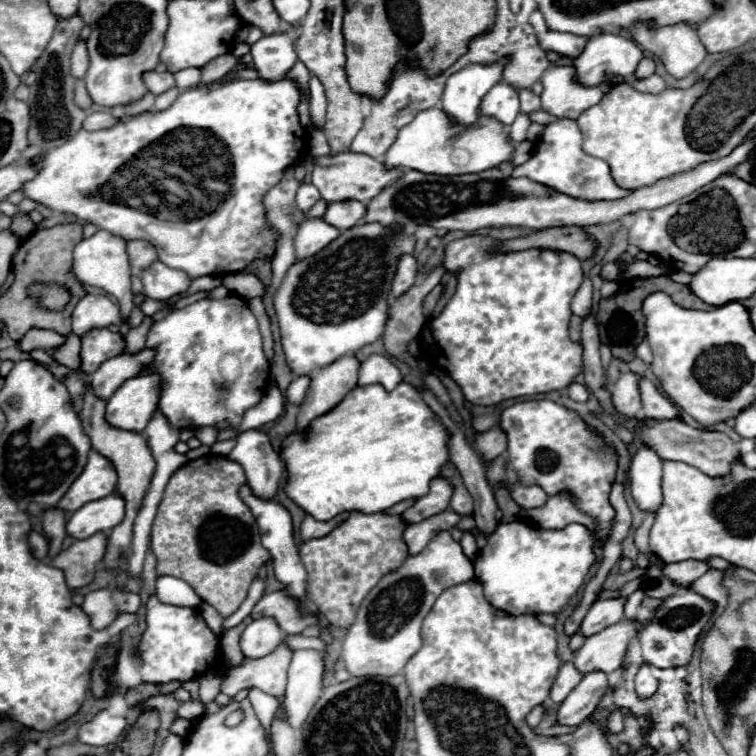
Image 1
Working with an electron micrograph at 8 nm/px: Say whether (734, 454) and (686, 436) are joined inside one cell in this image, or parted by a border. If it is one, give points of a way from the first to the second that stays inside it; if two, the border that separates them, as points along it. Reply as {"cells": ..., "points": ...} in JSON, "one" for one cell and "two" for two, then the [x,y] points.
{"cells":"one","points":[[708,451]]}

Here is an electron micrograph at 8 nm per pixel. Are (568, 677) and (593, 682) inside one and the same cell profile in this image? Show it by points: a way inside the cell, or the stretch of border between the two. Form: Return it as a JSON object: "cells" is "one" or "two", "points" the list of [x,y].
{"cells":"two","points":[[556,705],[559,705],[568,697],[574,690],[574,687],[583,679],[583,676]]}

